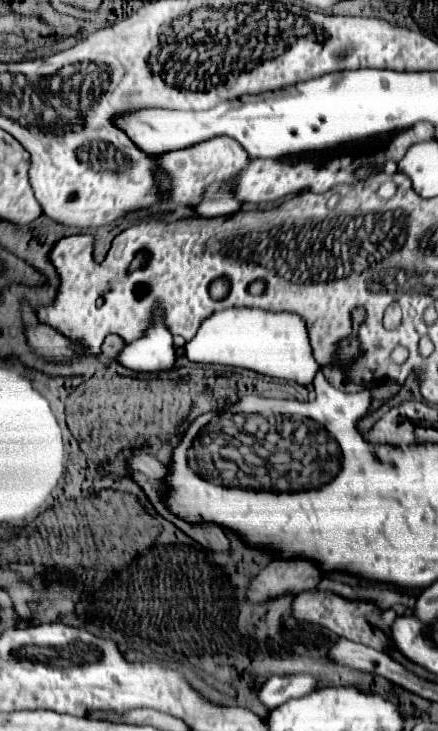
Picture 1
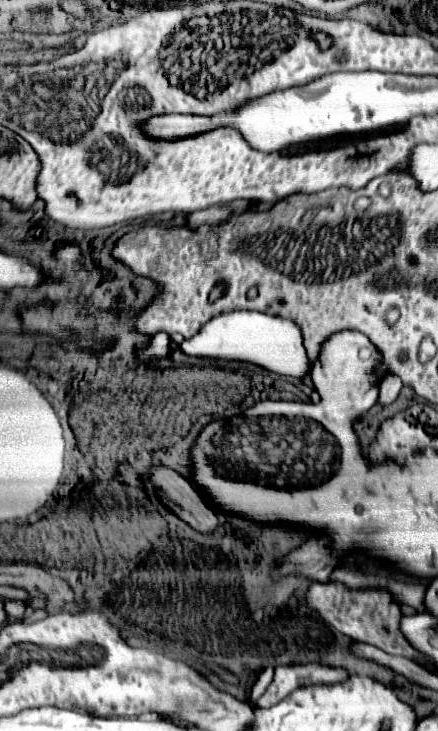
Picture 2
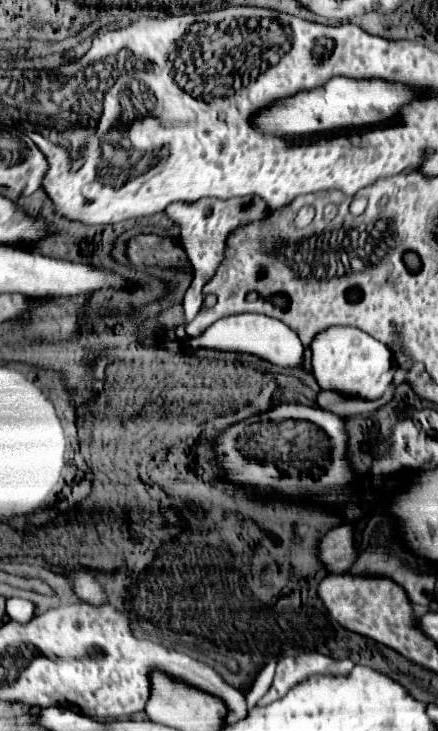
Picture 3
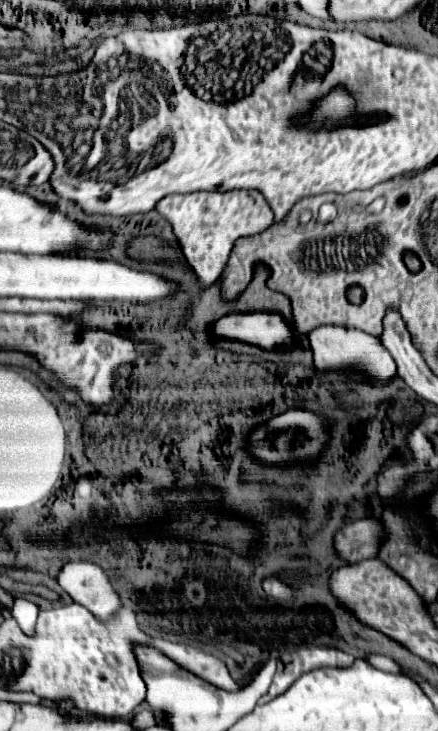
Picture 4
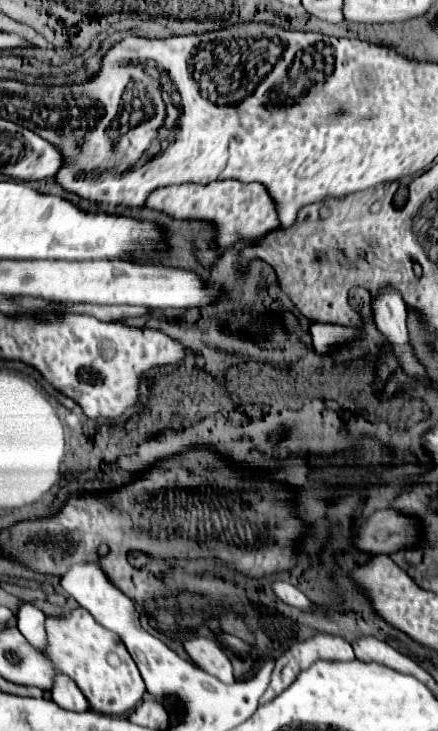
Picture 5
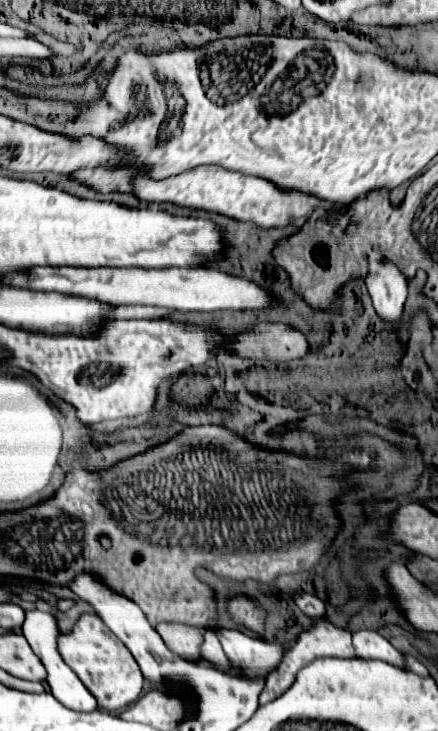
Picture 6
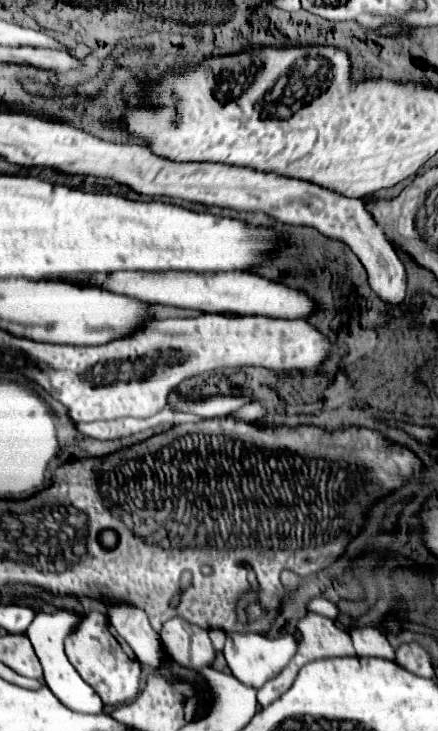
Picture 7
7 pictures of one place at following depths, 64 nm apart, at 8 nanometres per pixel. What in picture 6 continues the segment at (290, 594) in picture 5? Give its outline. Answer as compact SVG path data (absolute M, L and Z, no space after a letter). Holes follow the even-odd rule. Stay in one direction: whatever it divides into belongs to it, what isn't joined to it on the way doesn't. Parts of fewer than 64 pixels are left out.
M296 592L296 604L310 618L322 618L322 616L326 616L326 602L322 598L314 596L314 594Z

